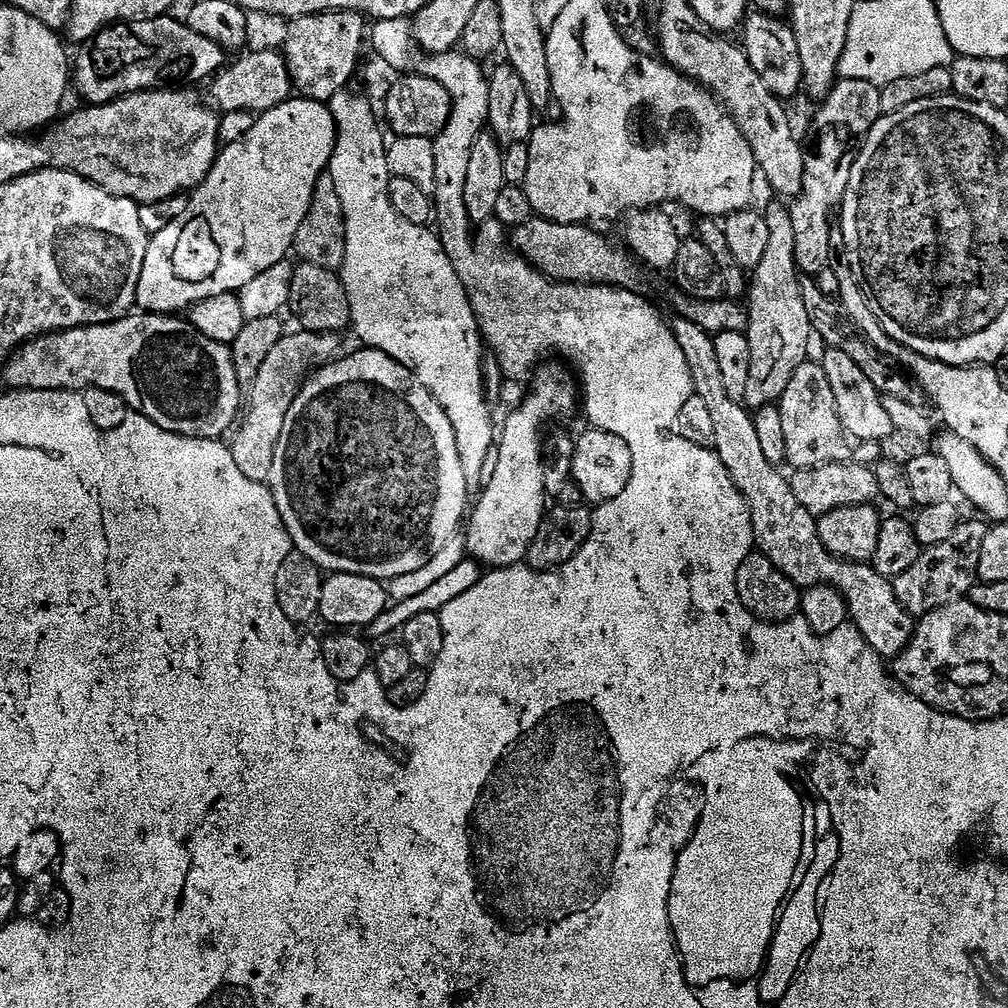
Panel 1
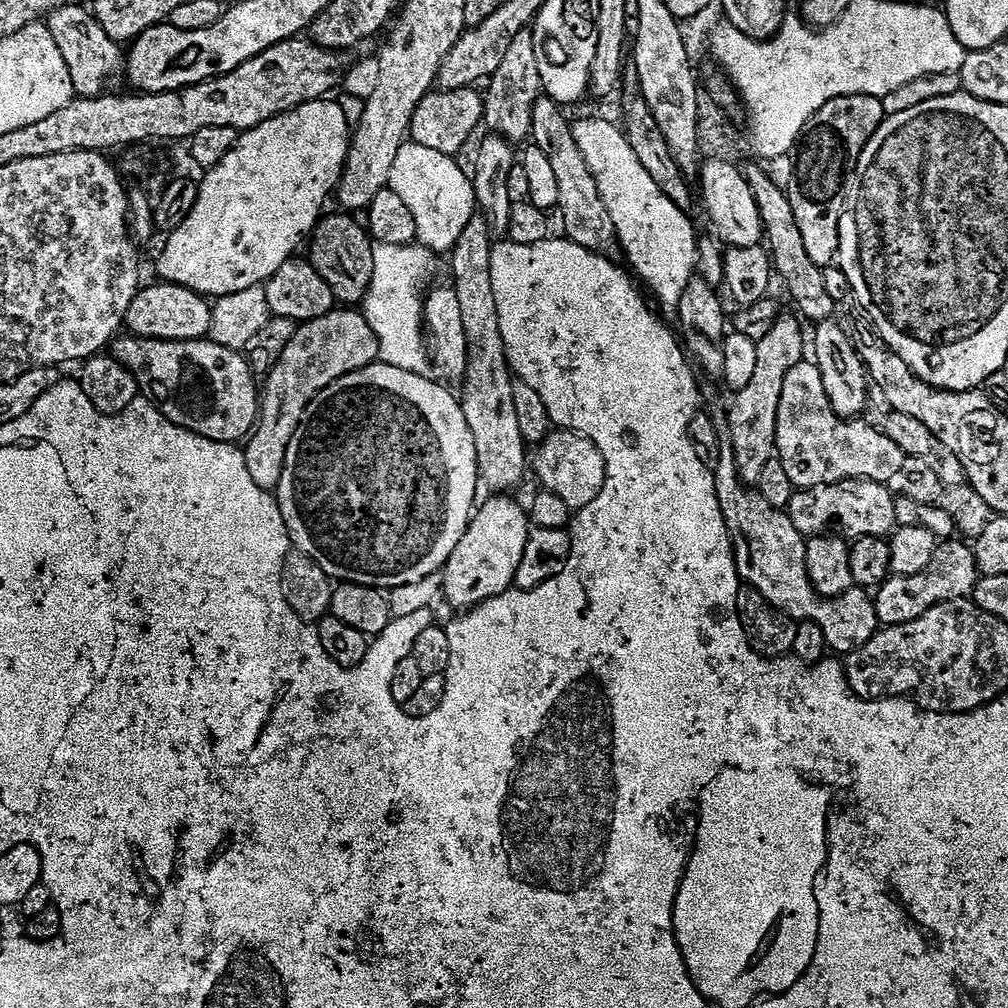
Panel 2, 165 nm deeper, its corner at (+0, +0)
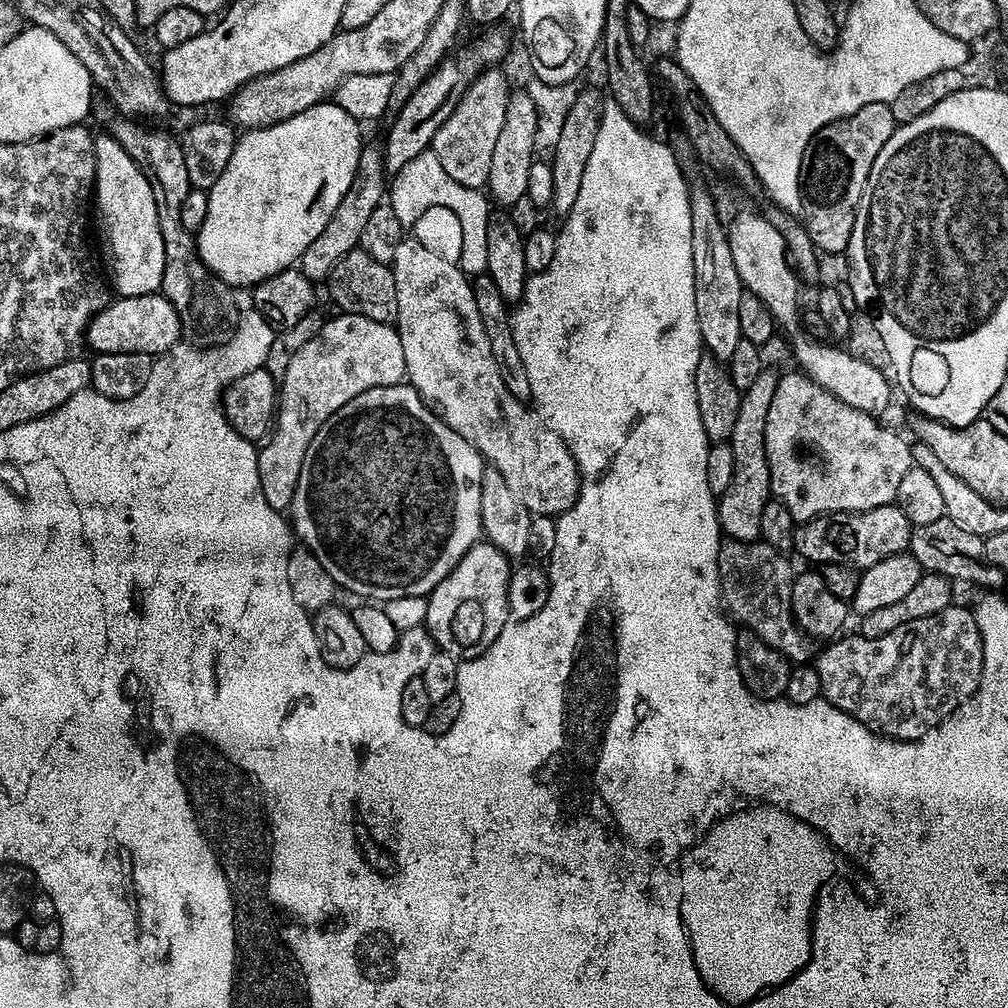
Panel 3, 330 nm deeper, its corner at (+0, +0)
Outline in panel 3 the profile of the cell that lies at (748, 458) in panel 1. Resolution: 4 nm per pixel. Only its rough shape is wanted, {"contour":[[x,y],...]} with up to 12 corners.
{"contour":[[725,539],[720,586],[737,621],[795,642],[792,568],[771,544]]}

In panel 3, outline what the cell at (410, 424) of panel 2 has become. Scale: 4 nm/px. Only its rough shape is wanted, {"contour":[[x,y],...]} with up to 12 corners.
{"contour":[[401,382],[318,430],[290,509],[341,589],[425,596],[486,461]]}

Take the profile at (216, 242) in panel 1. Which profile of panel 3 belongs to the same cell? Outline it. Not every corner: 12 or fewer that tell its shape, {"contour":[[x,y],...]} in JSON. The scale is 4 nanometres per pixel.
{"contour":[[325,102],[237,139],[200,258],[233,290],[295,269],[366,150]]}

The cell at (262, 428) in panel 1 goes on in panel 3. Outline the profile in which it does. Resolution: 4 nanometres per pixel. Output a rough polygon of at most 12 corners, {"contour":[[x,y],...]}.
{"contour":[[345,314],[294,354],[259,449],[266,502],[291,509],[337,410],[408,375],[392,324]]}

